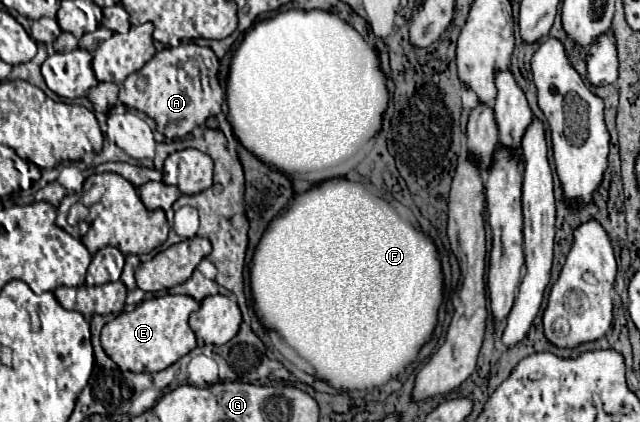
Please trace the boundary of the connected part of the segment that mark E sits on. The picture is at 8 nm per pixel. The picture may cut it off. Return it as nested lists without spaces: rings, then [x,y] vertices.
[[[161,295],[147,299],[133,311],[123,311],[113,321],[109,321],[101,331],[101,345],[121,371],[163,371],[197,347],[195,333],[187,323],[189,315],[197,309],[199,303],[195,303],[195,299],[187,299],[187,295]]]

